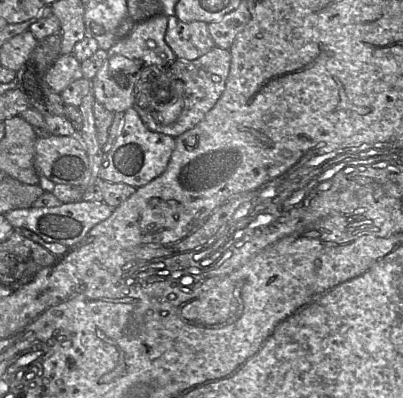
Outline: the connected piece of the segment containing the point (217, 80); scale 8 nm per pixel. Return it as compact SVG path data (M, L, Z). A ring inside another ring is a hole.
M214 46L195 60L176 59L169 68L169 73L163 72L158 68L160 74L155 75L148 68L146 80L139 80L137 89L138 95L146 94L148 85L151 86L152 111L150 112L149 109L142 108L137 104L134 104L133 108L151 131L176 138L199 123L215 105L225 89L230 61L231 55L228 49ZM172 80L175 80L173 86L171 85ZM155 88L159 88L156 96L153 95Z

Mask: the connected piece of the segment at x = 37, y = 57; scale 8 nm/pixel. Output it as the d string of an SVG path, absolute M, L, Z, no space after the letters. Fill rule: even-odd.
M61 31L55 32L41 40L38 40L34 50L26 62L16 71L15 82L17 88L22 91L29 102L30 107L44 115L59 115L66 117L76 128L76 135L82 126L82 115L78 107L63 102L60 94L54 93L45 81L46 72L52 67L61 55Z

